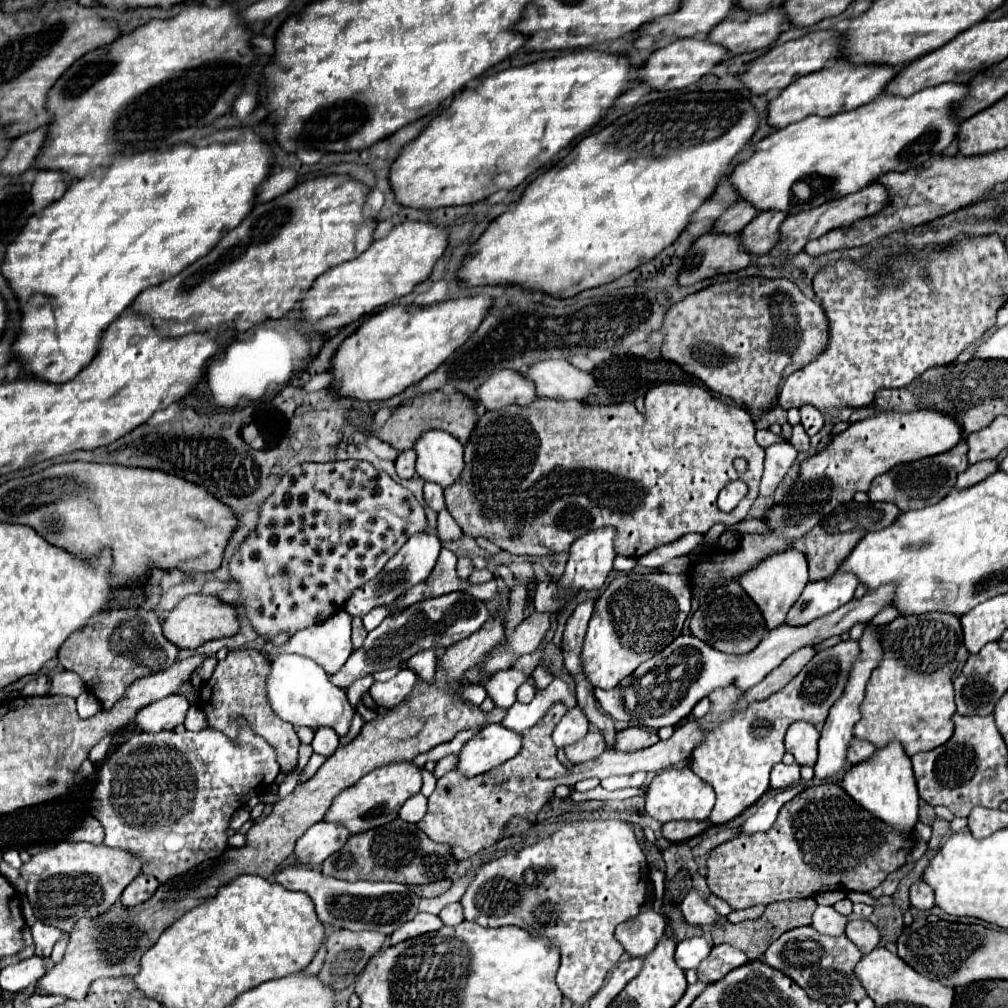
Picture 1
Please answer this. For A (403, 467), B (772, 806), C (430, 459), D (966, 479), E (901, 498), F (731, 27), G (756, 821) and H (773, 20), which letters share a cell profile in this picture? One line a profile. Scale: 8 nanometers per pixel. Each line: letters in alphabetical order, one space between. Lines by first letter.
A
B G
C
D
E
F H

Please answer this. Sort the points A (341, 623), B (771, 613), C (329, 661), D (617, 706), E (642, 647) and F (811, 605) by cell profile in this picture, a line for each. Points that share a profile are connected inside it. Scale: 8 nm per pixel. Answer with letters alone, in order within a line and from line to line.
A C
B
D
E
F

